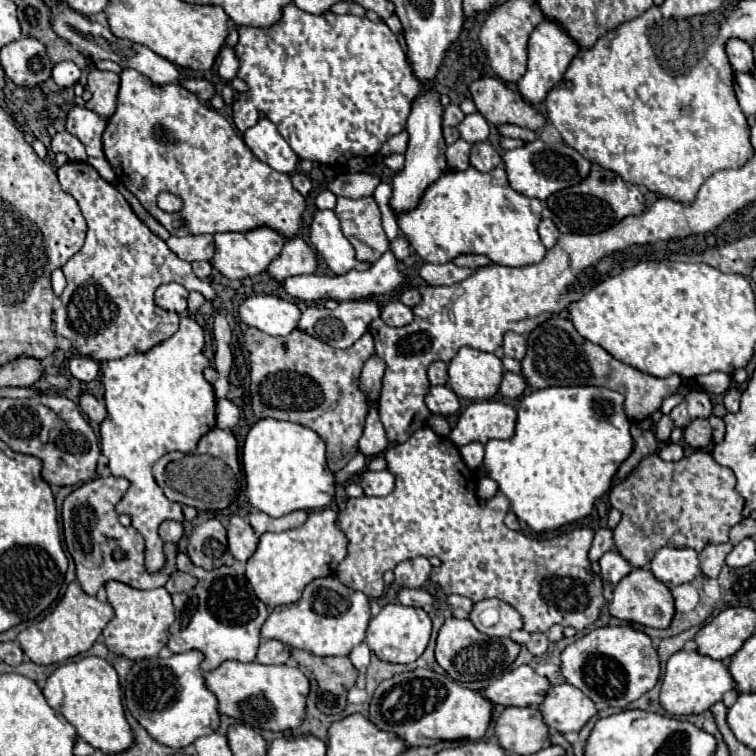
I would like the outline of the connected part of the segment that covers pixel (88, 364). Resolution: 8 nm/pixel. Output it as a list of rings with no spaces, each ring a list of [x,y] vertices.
[[[74,357],[70,361],[70,373],[72,373],[72,377],[88,383],[88,381],[94,381],[98,377],[100,365],[90,357]]]

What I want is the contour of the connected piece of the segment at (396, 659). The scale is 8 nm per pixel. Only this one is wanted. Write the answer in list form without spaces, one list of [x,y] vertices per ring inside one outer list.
[[[390,603],[382,607],[382,611],[376,617],[370,619],[366,645],[378,659],[386,663],[412,663],[424,653],[430,639],[430,631],[432,631],[432,621],[424,609]]]

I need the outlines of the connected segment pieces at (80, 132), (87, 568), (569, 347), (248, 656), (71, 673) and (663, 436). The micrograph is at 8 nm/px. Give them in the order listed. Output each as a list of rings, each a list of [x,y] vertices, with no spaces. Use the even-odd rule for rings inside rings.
[[[72,107],[72,111],[68,113],[68,121],[66,121],[66,131],[76,135],[84,147],[88,157],[102,157],[102,133],[106,129],[106,119],[102,119],[100,115],[96,115],[94,111],[86,109],[86,107]]]
[[[106,477],[106,479],[94,479],[84,483],[82,487],[74,489],[62,505],[62,523],[64,523],[64,541],[68,547],[68,553],[74,559],[76,565],[76,579],[80,587],[88,595],[96,595],[96,591],[110,579],[122,581],[134,589],[156,589],[162,587],[168,577],[176,571],[176,545],[166,543],[164,551],[168,557],[166,567],[156,573],[148,575],[144,569],[144,539],[134,527],[122,527],[118,523],[118,515],[114,513],[116,503],[122,499],[122,495],[128,489],[128,481],[120,477]],[[114,549],[124,549],[126,557],[122,561],[112,559]]]
[[[554,315],[528,335],[528,353],[522,361],[522,375],[534,389],[544,389],[552,385],[610,387],[612,391],[624,395],[624,411],[632,423],[640,423],[654,411],[658,411],[662,401],[672,393],[676,393],[676,389],[682,383],[680,375],[660,379],[646,375],[630,365],[624,365],[622,361],[614,359],[608,351],[604,351],[600,345],[594,345],[592,341],[580,337],[572,321],[562,315]]]
[[[178,553],[178,571],[190,573],[198,579],[198,585],[188,593],[174,593],[176,621],[168,631],[168,649],[172,653],[184,653],[198,649],[204,653],[200,669],[204,673],[216,669],[228,659],[254,661],[260,645],[260,629],[268,619],[266,605],[254,595],[248,579],[236,573],[234,567],[220,567],[206,571],[190,563],[186,553]]]
[[[82,657],[58,667],[42,689],[48,705],[60,711],[76,729],[76,733],[102,753],[114,755],[126,751],[134,743],[132,729],[124,717],[122,691],[114,667],[102,657]]]
[[[662,415],[662,419],[658,421],[658,425],[656,425],[656,429],[654,429],[654,435],[658,437],[658,441],[668,443],[672,429],[674,429],[674,423],[670,421],[670,417],[668,417],[668,415]]]

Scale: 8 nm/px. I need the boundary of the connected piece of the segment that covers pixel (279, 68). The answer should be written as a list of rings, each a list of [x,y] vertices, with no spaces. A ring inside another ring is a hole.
[[[290,3],[284,7],[280,23],[270,29],[240,27],[238,33],[240,39],[234,47],[240,63],[238,77],[248,89],[238,93],[238,100],[232,104],[236,128],[245,131],[257,123],[259,113],[264,113],[300,159],[310,159],[332,169],[344,167],[352,157],[374,155],[392,135],[398,135],[406,125],[412,99],[422,89],[412,75],[398,35],[386,23],[374,23],[356,15],[310,15]]]

